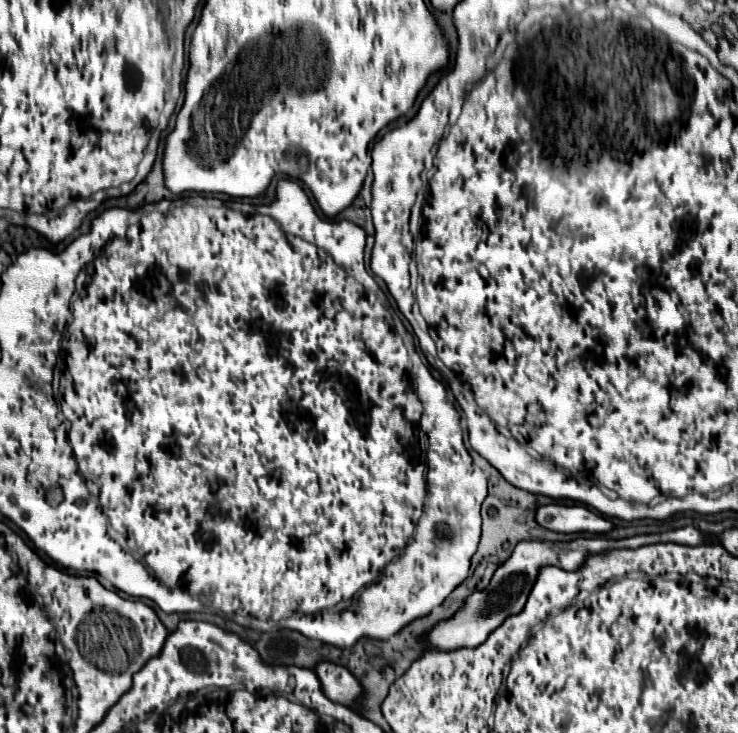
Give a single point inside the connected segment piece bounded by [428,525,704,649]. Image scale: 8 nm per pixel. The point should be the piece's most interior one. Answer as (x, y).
(485, 610)

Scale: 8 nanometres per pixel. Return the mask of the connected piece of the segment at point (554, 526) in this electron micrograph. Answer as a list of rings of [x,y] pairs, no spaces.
[[[544,505],[536,511],[536,521],[556,533],[608,533],[612,521],[584,505]]]

